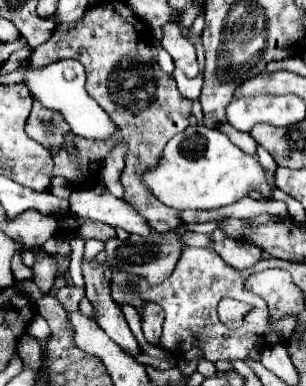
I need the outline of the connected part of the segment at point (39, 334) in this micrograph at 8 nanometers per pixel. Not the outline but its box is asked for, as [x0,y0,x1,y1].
[27,315,51,351]

